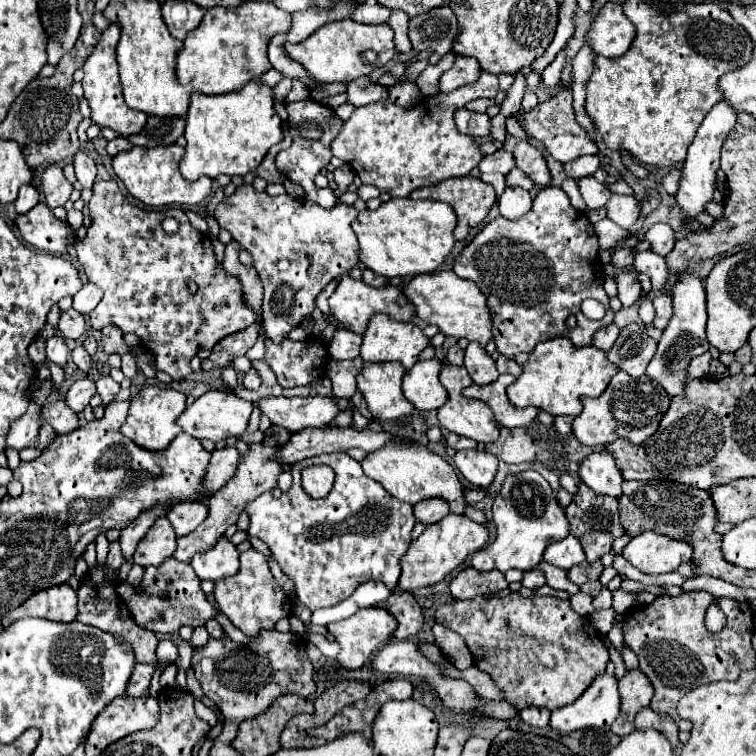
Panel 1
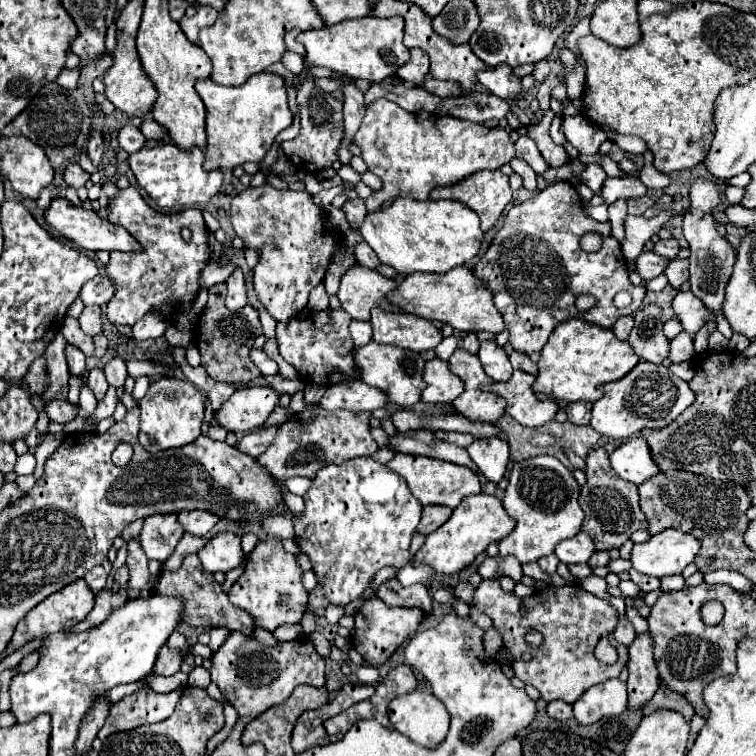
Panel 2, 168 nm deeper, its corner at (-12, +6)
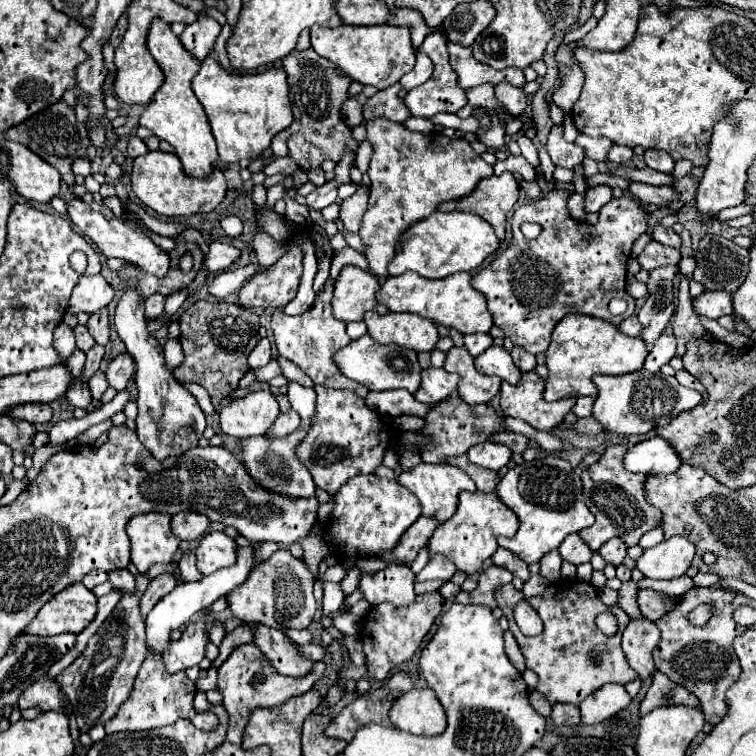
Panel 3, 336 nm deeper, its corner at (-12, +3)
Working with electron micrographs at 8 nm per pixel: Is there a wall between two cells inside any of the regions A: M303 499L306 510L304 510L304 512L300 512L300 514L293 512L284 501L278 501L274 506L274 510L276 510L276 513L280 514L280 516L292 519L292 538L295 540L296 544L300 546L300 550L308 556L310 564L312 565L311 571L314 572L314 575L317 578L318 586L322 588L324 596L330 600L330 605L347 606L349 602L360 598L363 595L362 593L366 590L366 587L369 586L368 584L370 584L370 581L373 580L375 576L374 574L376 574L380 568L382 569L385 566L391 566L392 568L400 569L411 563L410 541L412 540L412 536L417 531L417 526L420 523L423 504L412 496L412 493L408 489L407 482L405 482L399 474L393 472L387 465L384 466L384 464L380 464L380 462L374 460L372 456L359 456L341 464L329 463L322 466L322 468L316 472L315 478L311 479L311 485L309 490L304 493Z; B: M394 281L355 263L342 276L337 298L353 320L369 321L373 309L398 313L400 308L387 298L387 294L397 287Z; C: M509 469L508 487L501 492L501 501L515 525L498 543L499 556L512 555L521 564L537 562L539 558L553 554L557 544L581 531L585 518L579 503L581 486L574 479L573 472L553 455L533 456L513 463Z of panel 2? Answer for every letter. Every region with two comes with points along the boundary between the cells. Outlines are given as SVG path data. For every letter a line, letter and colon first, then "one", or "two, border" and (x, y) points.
A: one
B: one
C: one

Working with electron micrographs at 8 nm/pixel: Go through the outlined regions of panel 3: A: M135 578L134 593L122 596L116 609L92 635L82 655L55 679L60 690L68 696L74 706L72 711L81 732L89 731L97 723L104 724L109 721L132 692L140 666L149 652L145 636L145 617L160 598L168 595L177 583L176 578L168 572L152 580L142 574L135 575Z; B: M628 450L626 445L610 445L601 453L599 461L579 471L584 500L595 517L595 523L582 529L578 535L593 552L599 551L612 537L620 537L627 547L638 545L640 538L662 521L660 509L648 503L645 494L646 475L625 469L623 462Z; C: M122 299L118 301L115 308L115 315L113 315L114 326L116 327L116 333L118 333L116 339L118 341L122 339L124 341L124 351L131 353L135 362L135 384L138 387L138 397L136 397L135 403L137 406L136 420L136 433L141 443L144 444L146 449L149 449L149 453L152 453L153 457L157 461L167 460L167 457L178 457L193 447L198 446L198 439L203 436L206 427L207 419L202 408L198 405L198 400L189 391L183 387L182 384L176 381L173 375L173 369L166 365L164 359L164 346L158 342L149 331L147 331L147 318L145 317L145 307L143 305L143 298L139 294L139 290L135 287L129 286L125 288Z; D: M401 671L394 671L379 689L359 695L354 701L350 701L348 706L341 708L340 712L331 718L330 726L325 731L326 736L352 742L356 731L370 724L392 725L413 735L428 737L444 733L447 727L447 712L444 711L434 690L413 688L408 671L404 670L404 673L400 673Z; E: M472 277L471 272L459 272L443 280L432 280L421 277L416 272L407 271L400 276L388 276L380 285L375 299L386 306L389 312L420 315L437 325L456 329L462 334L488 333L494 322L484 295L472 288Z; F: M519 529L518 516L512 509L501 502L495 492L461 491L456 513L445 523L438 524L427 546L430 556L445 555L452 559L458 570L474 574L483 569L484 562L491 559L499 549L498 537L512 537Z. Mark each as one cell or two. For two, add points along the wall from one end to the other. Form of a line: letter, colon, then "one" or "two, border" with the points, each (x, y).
A: two, border (149, 580), (139, 598), (138, 605), (139, 613), (144, 618)
B: one
C: one
D: two, border (412, 689), (404, 692), (389, 708), (388, 719), (392, 724)
E: one
F: one

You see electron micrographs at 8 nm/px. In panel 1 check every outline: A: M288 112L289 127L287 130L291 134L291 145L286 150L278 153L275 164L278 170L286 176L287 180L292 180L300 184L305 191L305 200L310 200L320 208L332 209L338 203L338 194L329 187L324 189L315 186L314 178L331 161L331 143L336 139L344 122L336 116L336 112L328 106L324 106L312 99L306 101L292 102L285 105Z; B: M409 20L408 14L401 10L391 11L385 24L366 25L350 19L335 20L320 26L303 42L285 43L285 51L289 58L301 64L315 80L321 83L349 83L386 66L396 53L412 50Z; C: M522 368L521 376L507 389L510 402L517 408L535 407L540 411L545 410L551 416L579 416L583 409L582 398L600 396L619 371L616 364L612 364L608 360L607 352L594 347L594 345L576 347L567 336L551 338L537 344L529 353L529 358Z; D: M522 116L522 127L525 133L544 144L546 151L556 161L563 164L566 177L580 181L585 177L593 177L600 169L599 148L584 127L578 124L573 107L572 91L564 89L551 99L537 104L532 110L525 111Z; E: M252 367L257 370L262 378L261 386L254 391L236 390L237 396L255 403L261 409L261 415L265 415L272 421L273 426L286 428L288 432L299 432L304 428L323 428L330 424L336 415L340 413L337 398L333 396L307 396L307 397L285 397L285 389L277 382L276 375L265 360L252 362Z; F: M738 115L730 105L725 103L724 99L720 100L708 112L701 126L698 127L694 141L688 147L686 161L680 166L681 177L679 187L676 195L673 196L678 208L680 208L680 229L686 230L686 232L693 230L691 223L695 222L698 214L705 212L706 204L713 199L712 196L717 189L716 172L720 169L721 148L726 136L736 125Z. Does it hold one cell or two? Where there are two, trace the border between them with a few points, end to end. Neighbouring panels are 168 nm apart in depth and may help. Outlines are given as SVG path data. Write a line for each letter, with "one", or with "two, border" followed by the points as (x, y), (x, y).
A: one
B: two, border (387, 22), (393, 32), (392, 41), (397, 52)
C: one
D: two, border (597, 155), (579, 155), (563, 164)
E: two, border (284, 396), (264, 396), (254, 402)
F: one

